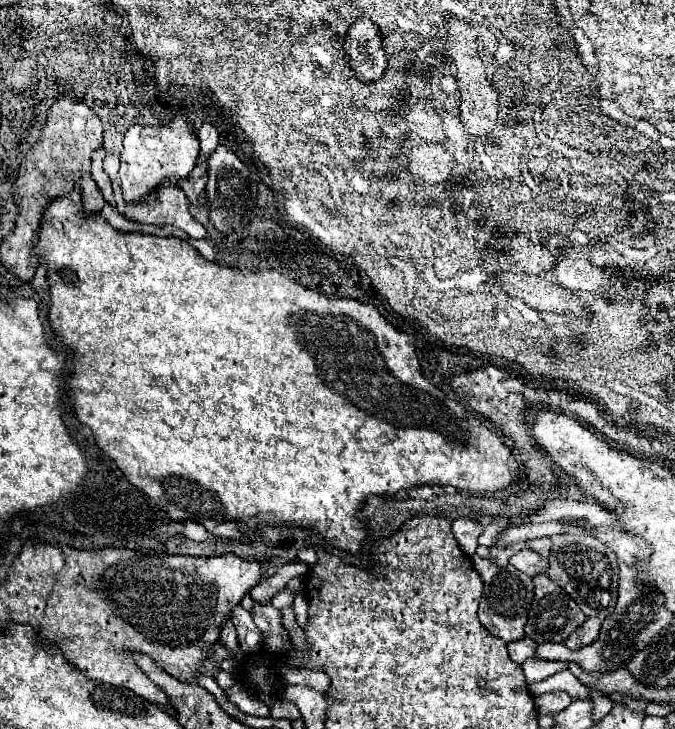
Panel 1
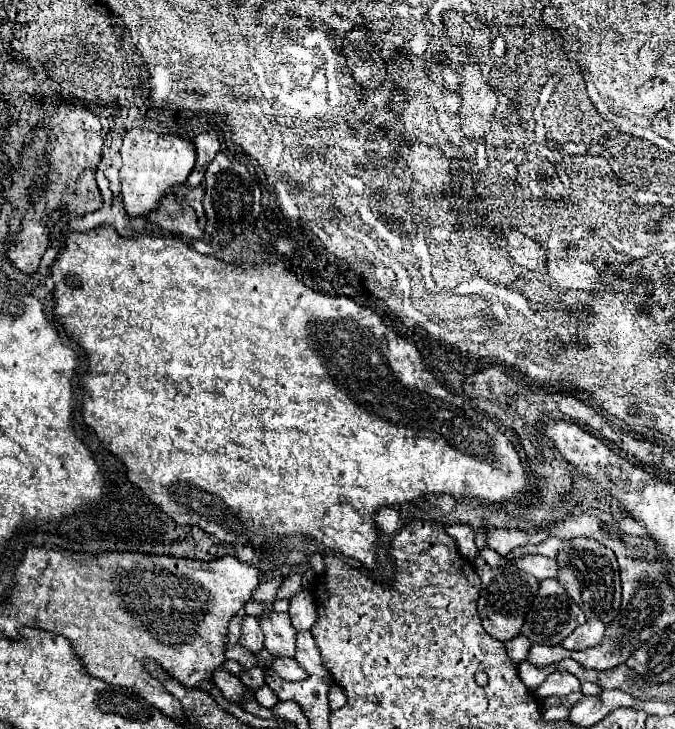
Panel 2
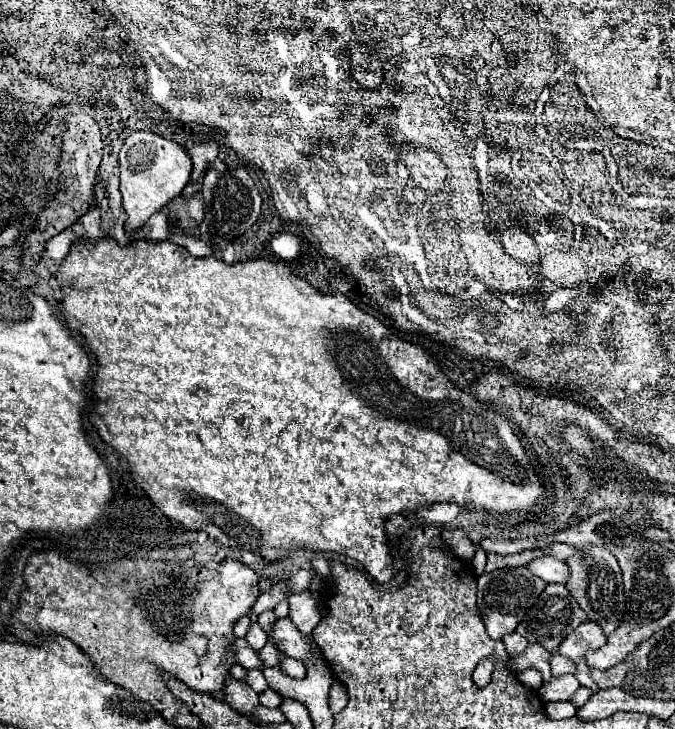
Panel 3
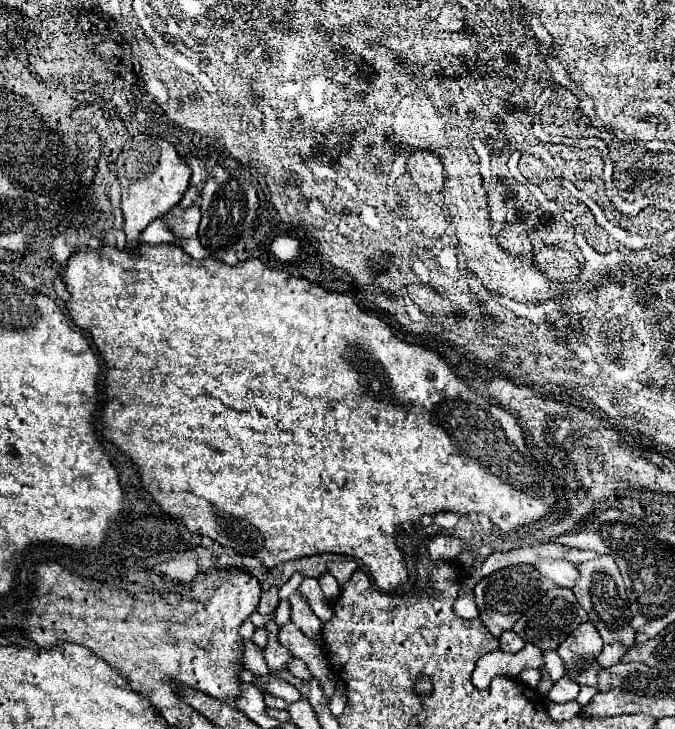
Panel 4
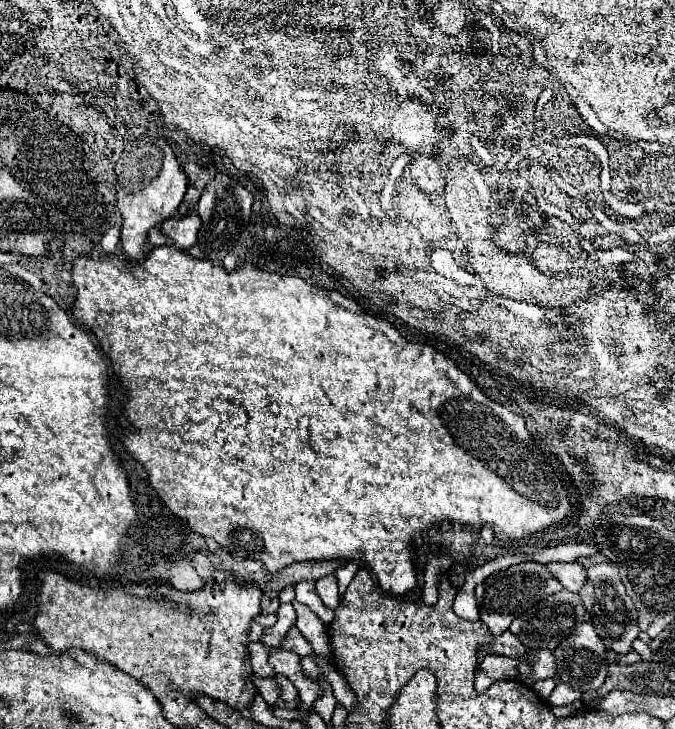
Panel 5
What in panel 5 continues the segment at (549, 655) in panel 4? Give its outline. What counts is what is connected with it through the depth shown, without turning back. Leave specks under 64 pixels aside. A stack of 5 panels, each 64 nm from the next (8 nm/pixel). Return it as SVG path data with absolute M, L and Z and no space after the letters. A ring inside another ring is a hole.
M536 650L534 656L530 658L530 662L532 662L530 664L532 672L522 678L524 684L532 686L534 682L544 680L544 678L556 678L554 676L554 656L552 656L550 650Z

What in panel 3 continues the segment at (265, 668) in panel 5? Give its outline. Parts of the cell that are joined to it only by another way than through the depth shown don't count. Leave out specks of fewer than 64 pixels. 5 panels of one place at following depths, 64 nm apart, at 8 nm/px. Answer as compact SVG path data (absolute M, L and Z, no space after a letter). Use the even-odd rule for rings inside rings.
M238 638L238 640L236 640L236 660L238 660L238 664L244 666L246 670L252 670L252 668L264 670L264 664L262 664L258 652L256 652L244 638Z

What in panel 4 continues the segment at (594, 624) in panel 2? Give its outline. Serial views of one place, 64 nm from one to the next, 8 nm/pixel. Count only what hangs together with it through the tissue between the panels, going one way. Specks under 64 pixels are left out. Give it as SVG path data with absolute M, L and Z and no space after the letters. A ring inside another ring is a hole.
M580 624L556 650L564 662L566 678L580 686L598 686L596 674L600 672L600 666L596 656L602 652L602 646L604 642L594 624Z

